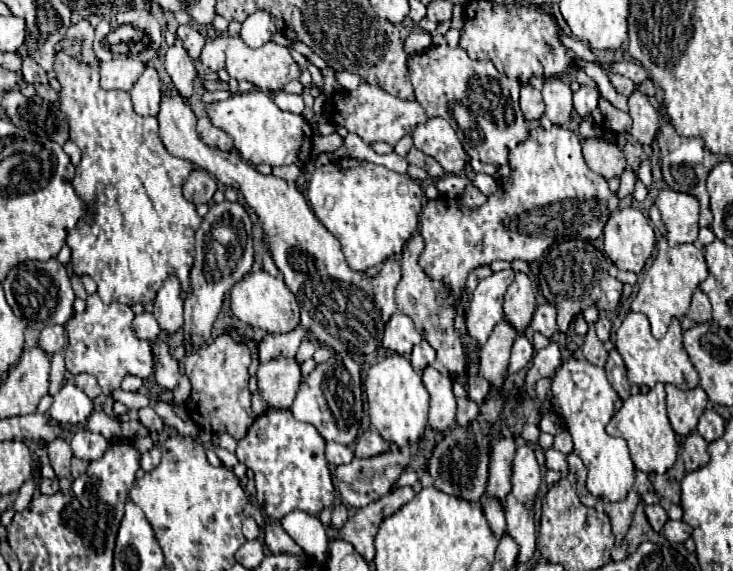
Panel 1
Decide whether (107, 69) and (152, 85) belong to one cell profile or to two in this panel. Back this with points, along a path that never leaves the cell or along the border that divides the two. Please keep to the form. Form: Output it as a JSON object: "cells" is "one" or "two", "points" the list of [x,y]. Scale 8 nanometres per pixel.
{"cells":"two","points":[[129,91],[134,87],[134,84],[140,79],[140,76],[144,73],[144,70],[147,68],[147,64]]}

